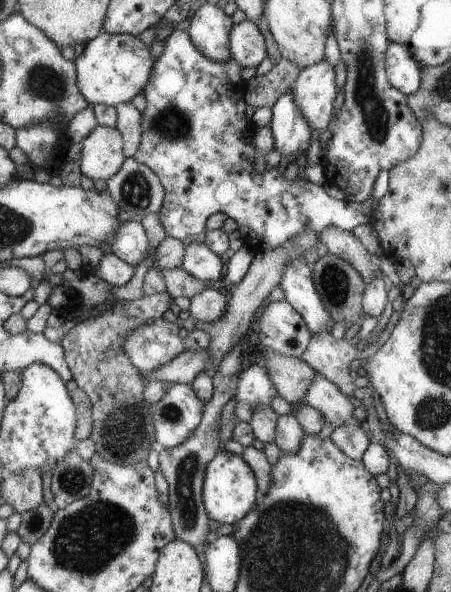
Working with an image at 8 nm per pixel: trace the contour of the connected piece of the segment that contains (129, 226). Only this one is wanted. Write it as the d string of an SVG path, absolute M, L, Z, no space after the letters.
M123 221L115 236L109 240L111 253L134 267L147 256L148 241L139 221Z

